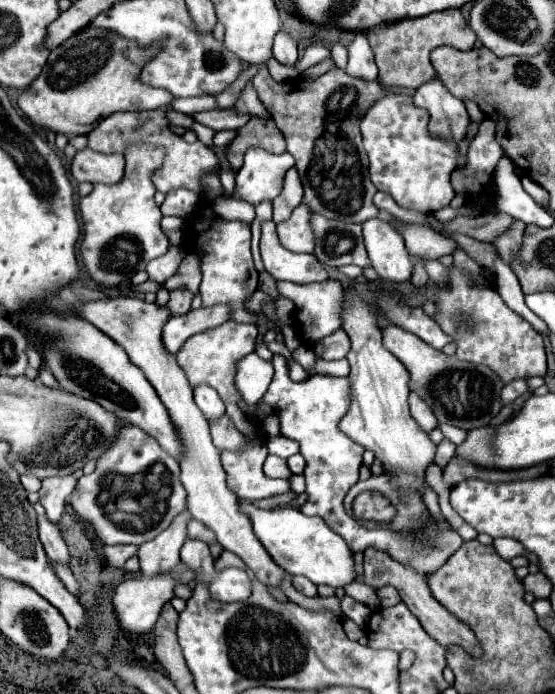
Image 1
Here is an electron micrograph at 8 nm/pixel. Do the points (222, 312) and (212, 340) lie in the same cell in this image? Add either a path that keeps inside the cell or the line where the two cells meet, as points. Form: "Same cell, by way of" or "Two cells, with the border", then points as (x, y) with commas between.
Two cells, with the border (176, 355), (188, 338), (197, 333), (217, 328), (224, 322), (229, 321)

